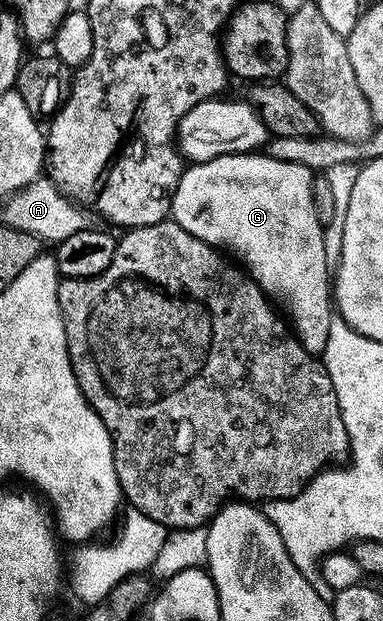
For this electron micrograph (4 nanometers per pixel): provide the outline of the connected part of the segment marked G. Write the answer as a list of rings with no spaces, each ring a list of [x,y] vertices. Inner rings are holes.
[[[267,153],[223,155],[205,163],[193,163],[185,170],[172,198],[170,215],[174,222],[186,229],[186,233],[217,249],[233,251],[243,270],[252,276],[269,300],[286,316],[300,344],[312,355],[320,357],[326,349],[326,337],[330,337],[334,295],[330,290],[324,228],[320,227],[318,213],[314,209],[313,178],[314,173],[309,167],[278,161]]]

